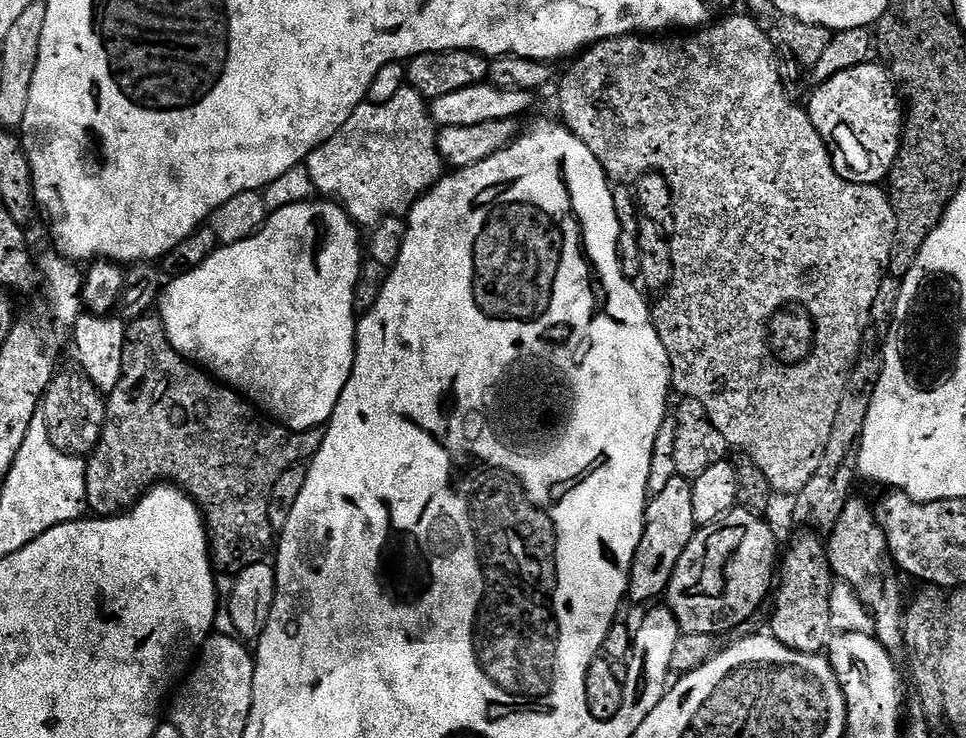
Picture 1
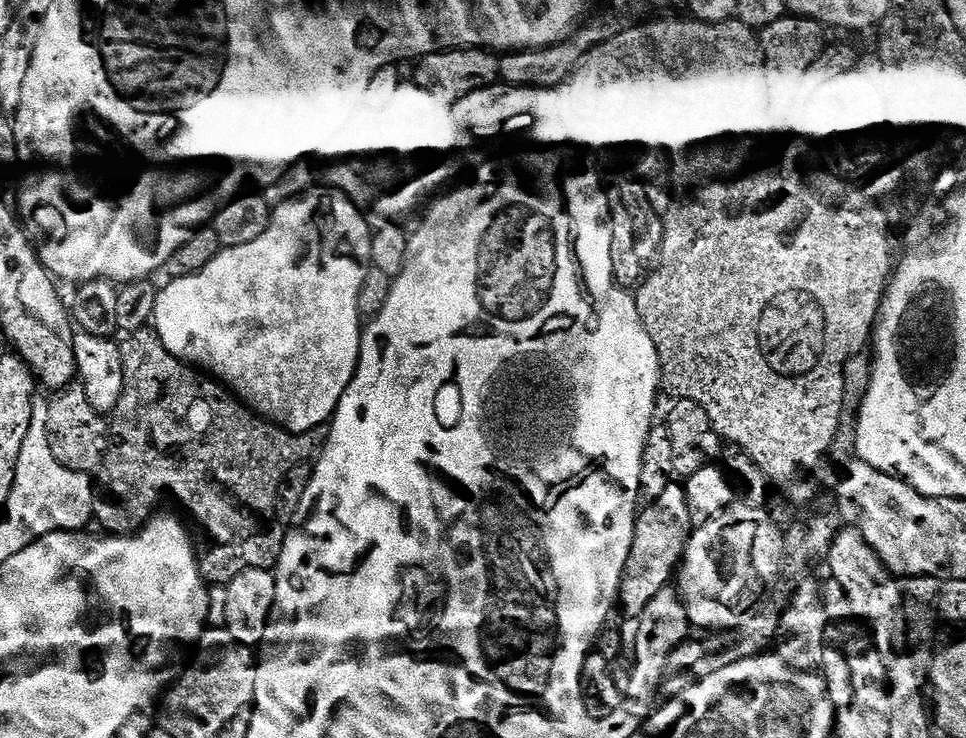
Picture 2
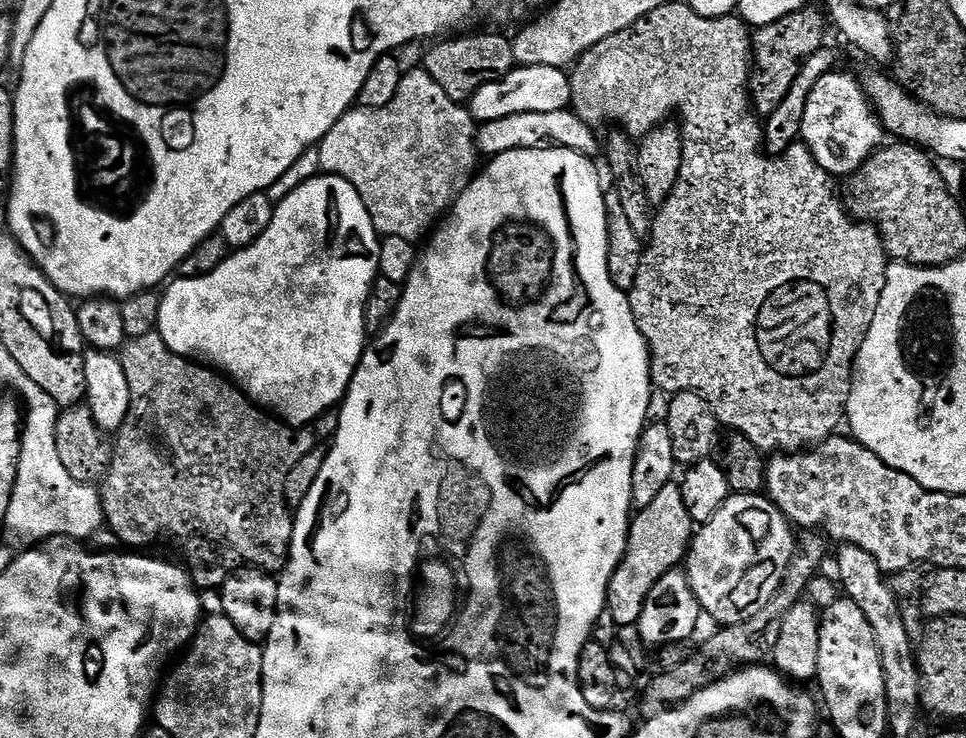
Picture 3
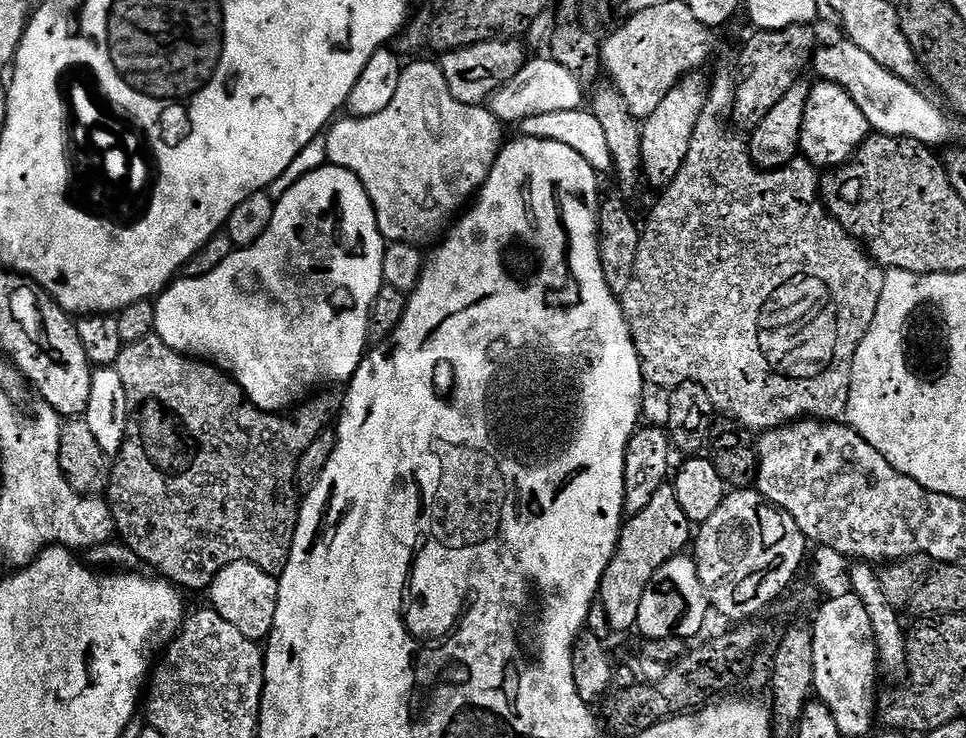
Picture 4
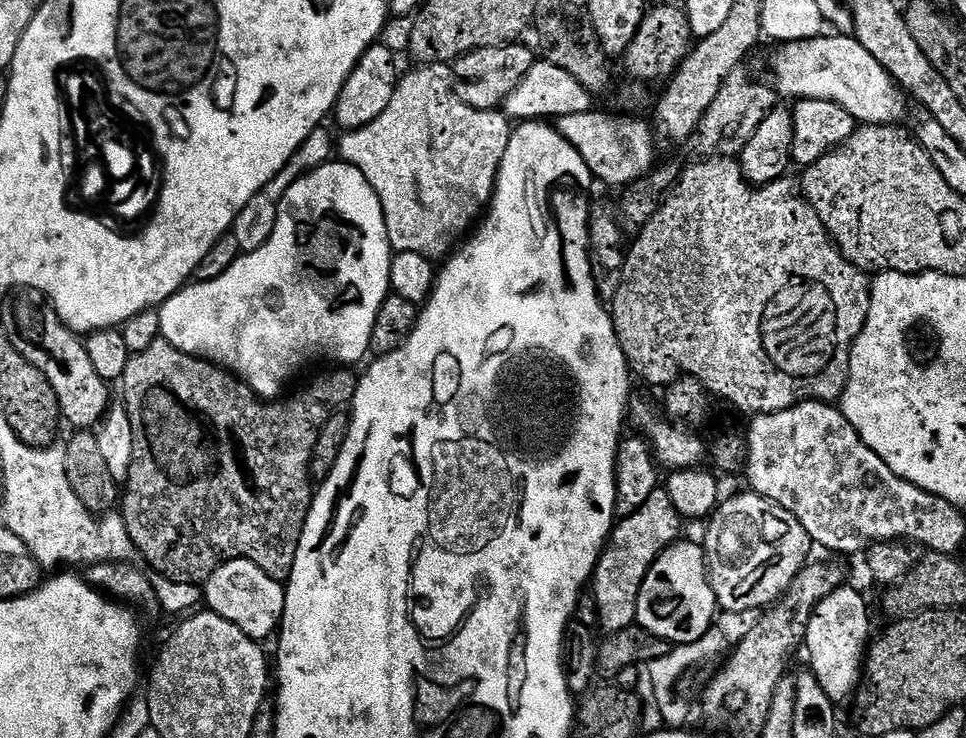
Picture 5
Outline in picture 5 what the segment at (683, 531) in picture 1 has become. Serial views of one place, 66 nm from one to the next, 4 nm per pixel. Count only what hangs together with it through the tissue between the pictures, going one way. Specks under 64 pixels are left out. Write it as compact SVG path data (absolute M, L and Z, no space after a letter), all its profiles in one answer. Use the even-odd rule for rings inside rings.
M661 486L650 494L642 510L634 510L634 514L623 517L611 529L608 543L603 545L600 559L595 561L590 581L590 594L598 606L599 627L605 633L626 630L636 624L642 582L657 558L681 539L680 524L682 518L670 500L667 487Z

